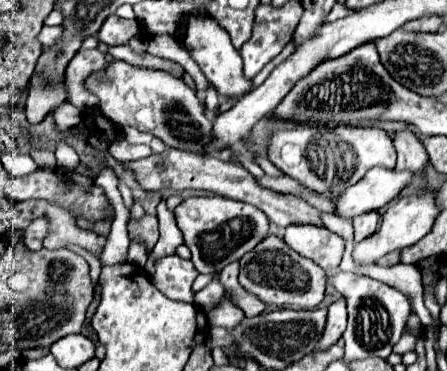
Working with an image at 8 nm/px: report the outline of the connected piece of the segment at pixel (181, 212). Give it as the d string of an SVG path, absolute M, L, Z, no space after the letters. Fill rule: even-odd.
M224 196L186 198L174 214L178 228L184 234L184 244L190 248L192 262L200 274L220 272L226 264L240 260L270 232L268 218L262 210L254 208L252 204L230 200Z

